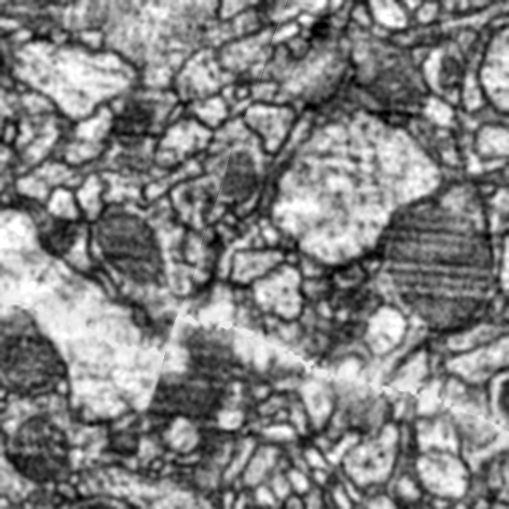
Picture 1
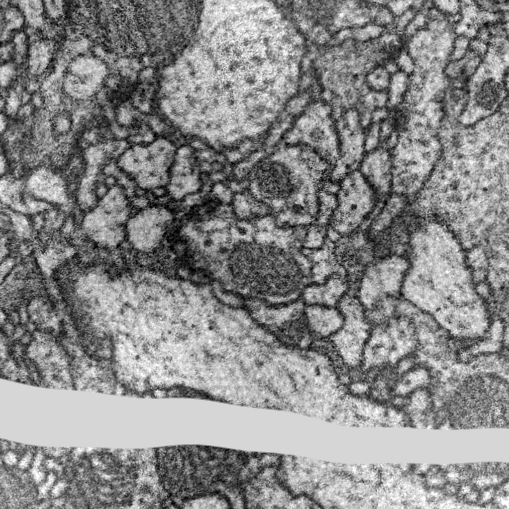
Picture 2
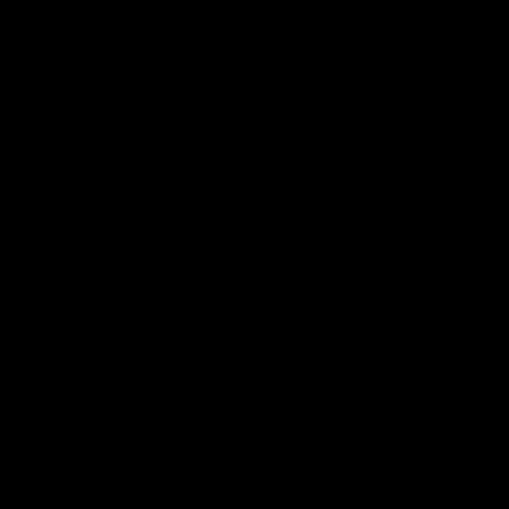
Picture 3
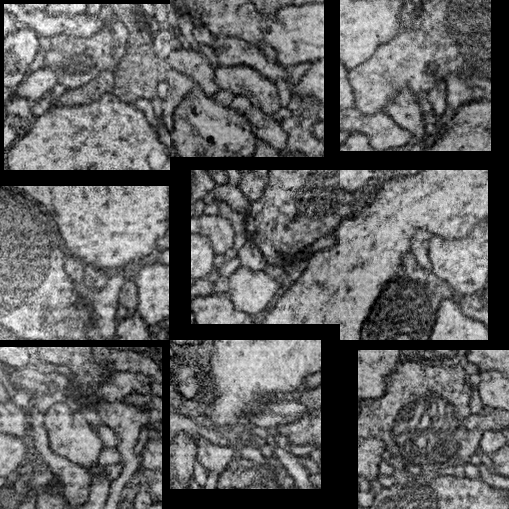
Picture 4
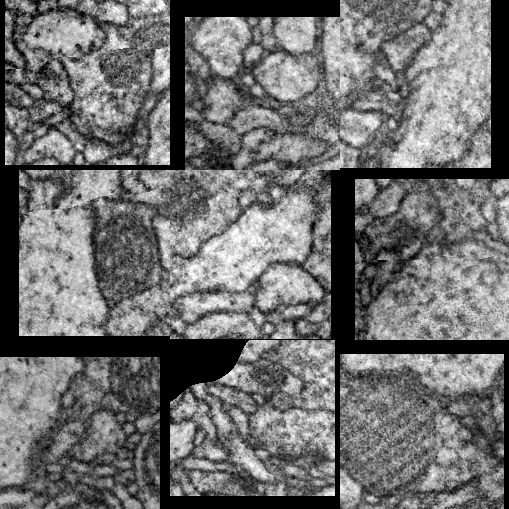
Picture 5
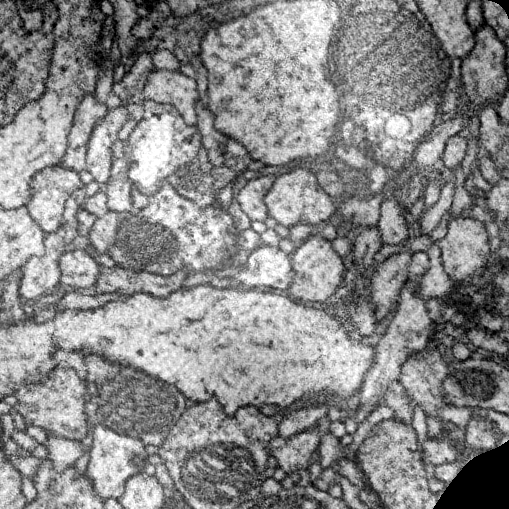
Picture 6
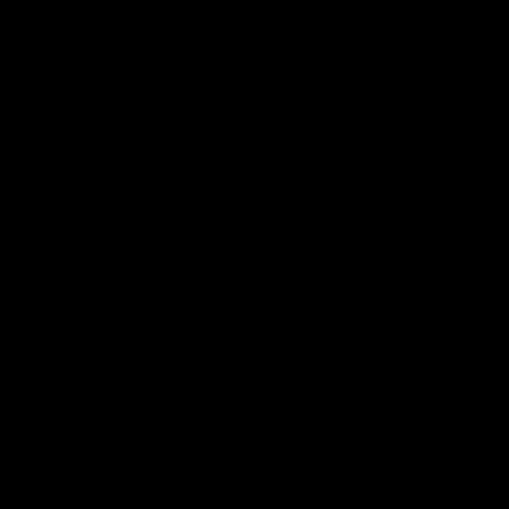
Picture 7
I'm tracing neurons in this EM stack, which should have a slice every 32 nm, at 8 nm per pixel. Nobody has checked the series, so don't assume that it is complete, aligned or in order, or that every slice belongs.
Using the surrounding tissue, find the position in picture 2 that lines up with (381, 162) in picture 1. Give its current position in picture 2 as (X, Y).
(247, 38)

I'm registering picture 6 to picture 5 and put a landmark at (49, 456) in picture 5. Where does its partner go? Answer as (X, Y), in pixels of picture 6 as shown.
(325, 403)

